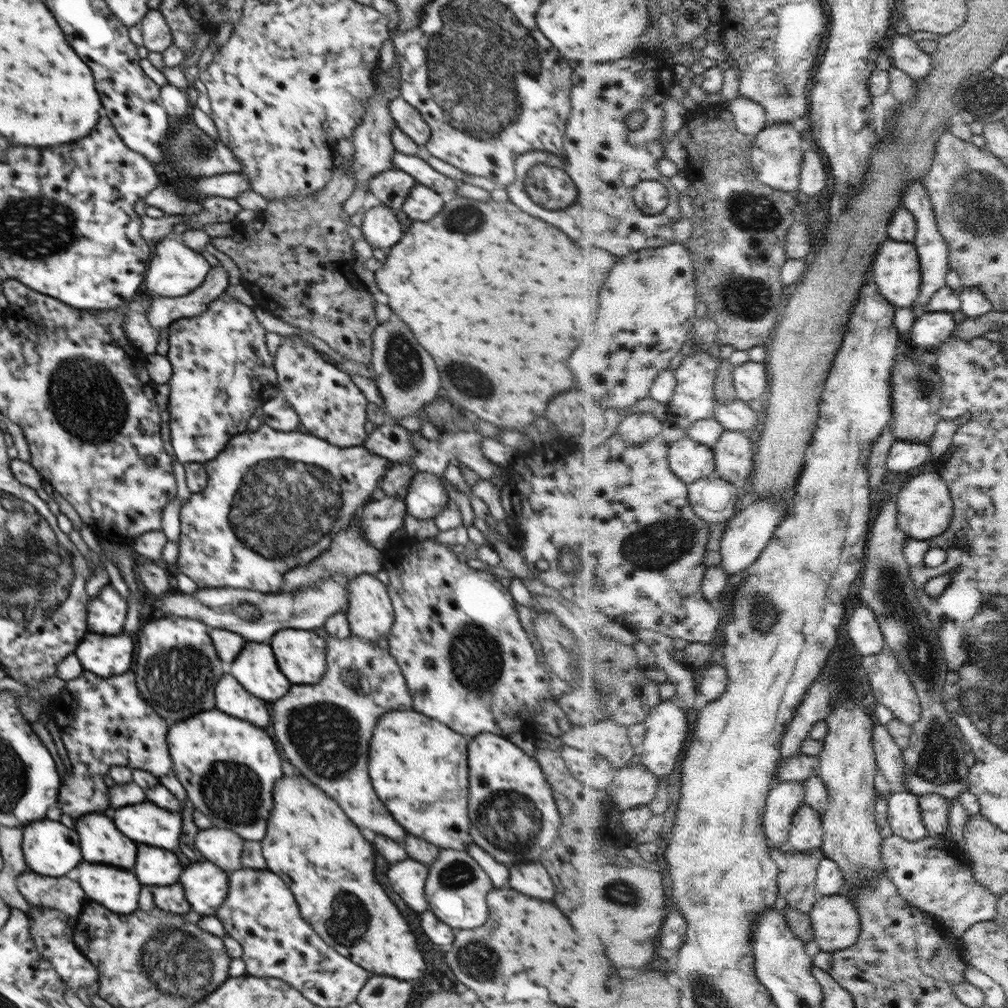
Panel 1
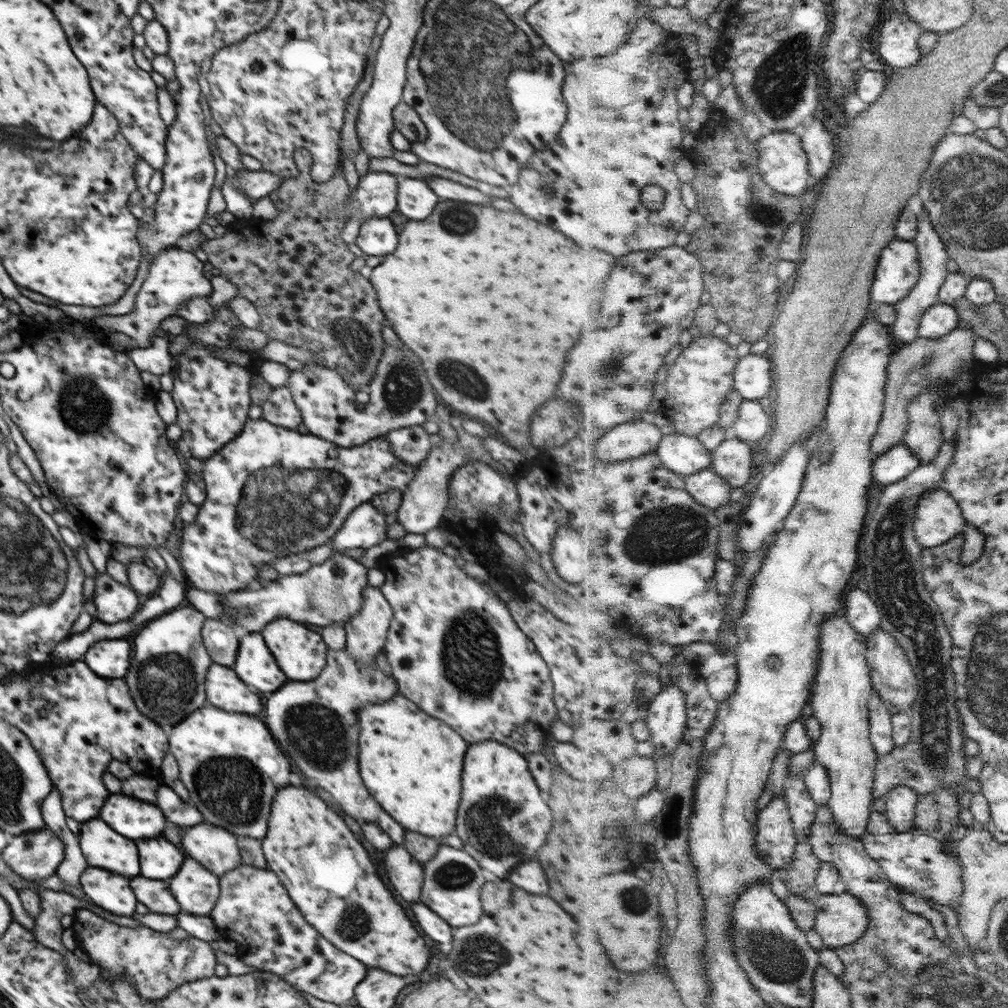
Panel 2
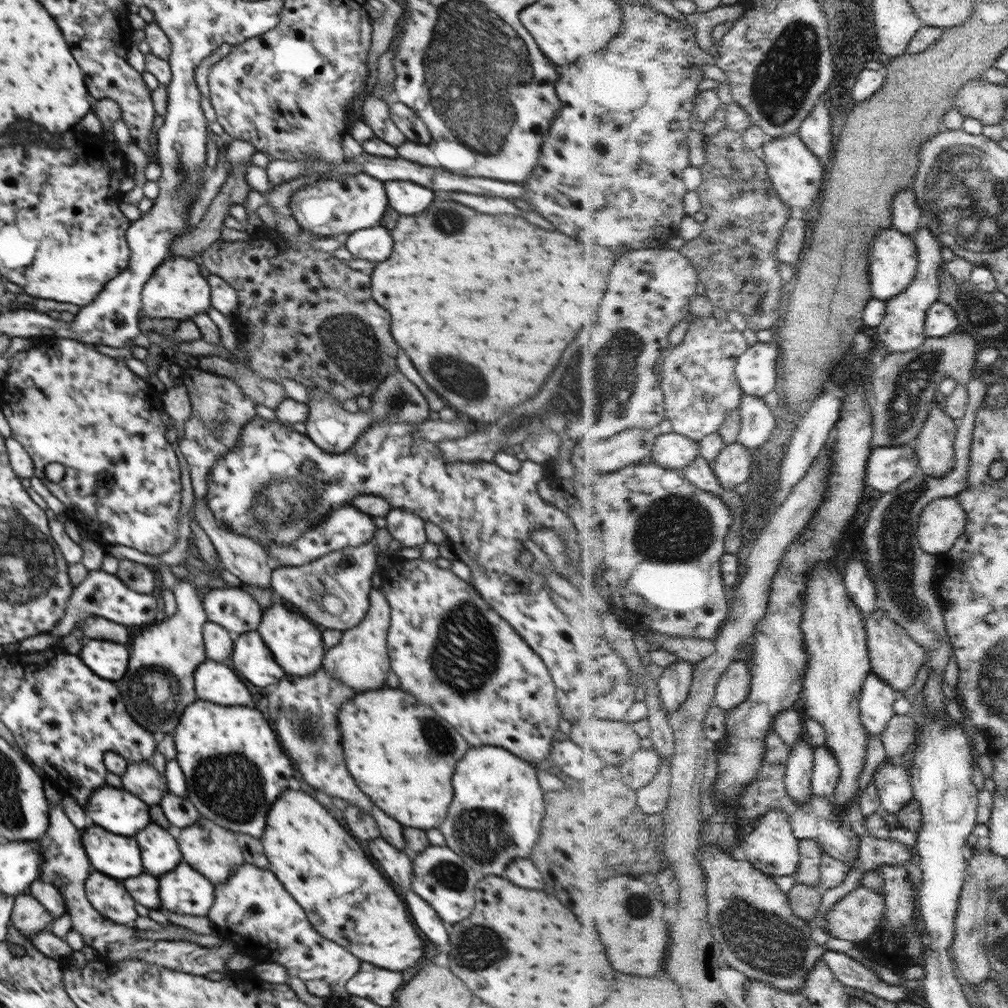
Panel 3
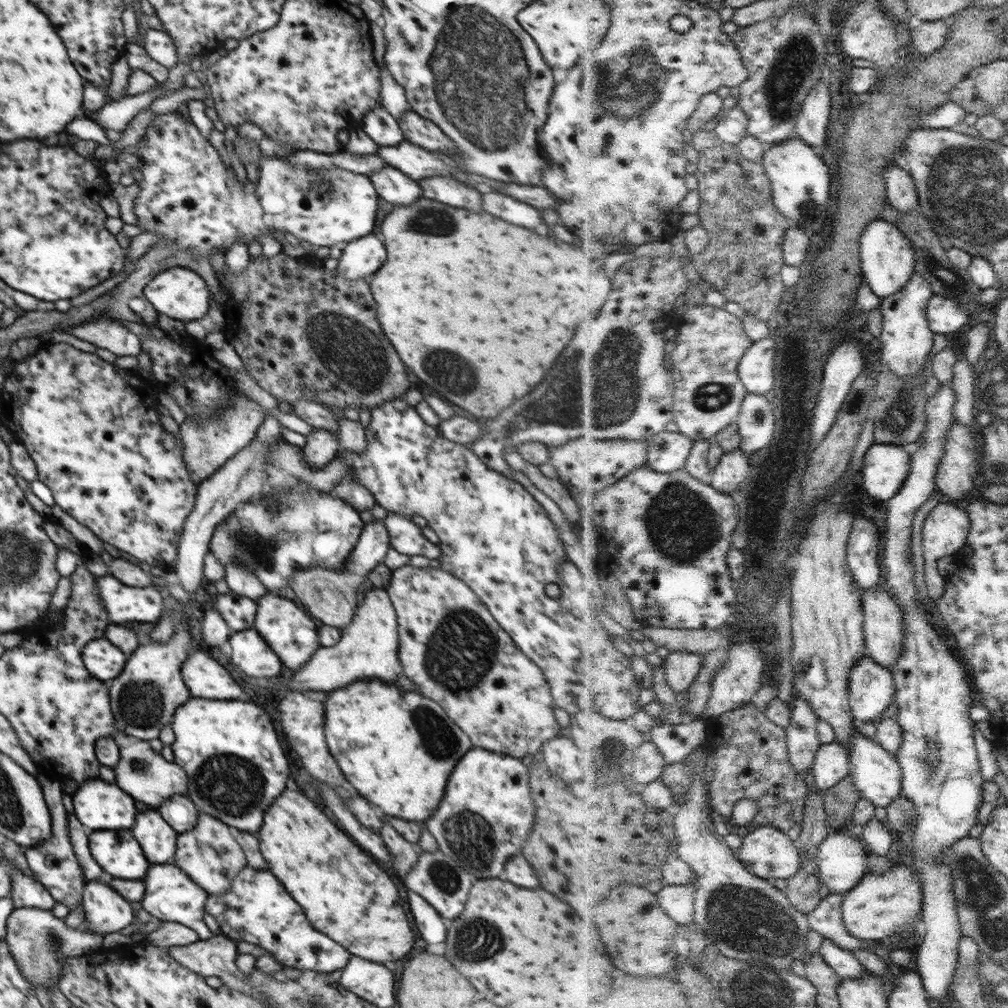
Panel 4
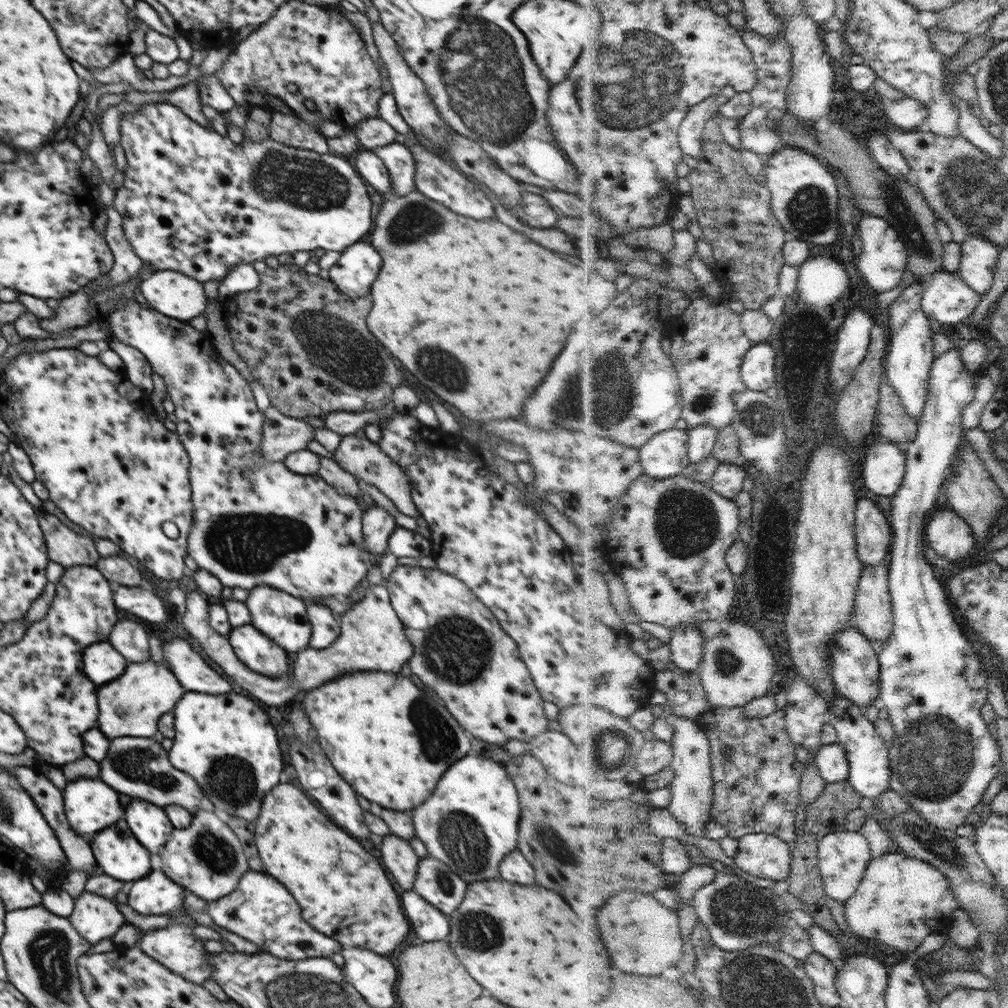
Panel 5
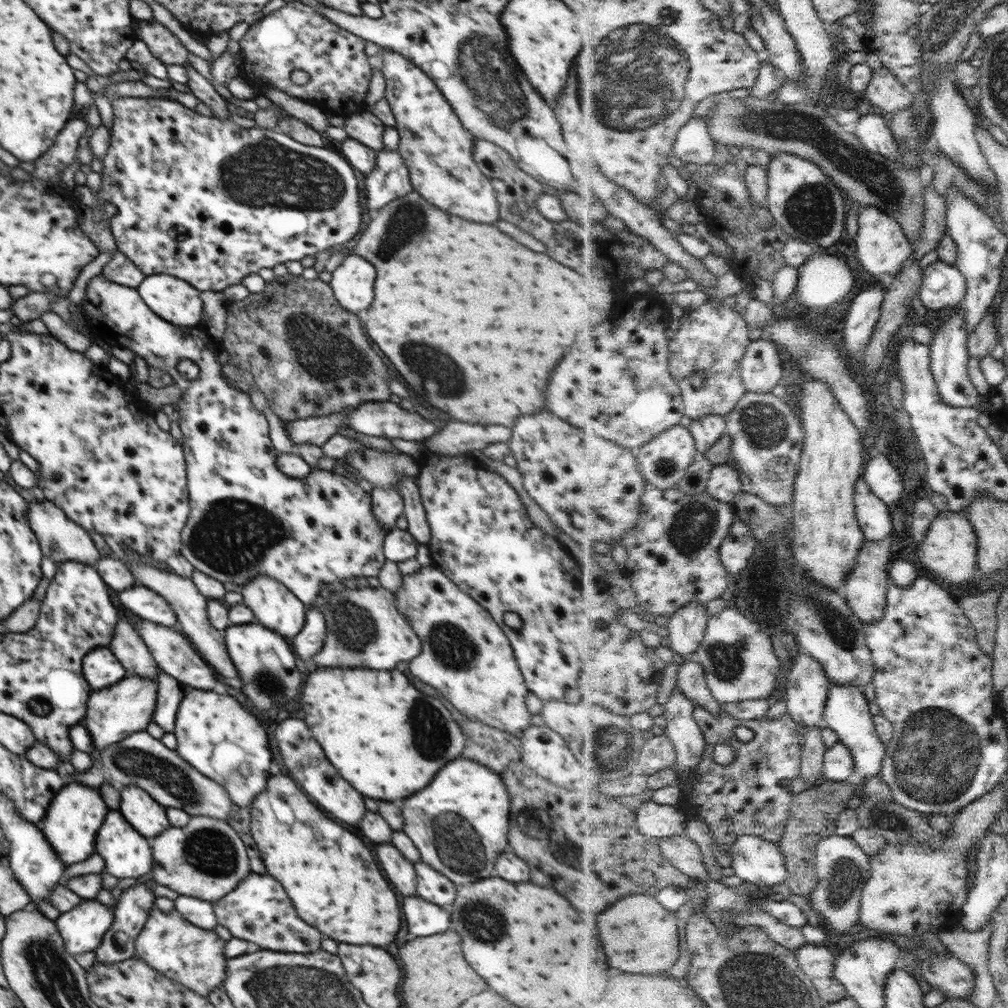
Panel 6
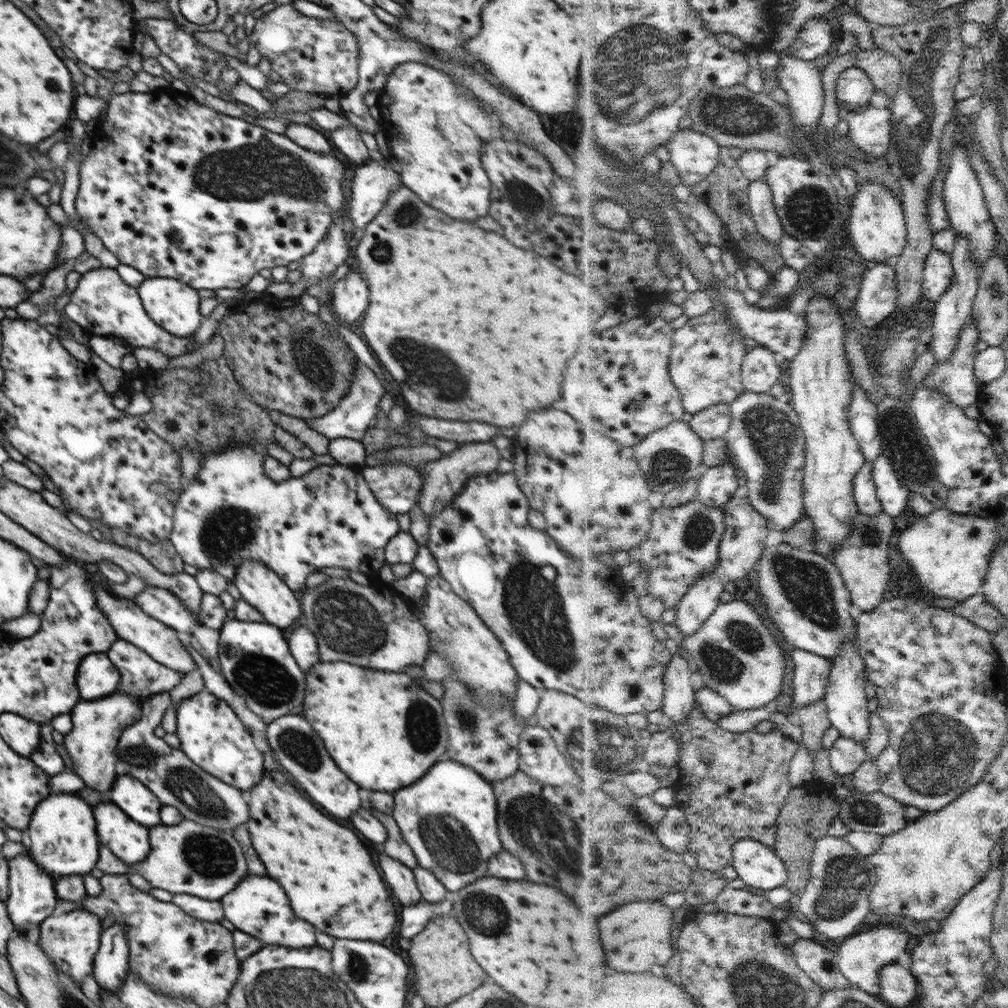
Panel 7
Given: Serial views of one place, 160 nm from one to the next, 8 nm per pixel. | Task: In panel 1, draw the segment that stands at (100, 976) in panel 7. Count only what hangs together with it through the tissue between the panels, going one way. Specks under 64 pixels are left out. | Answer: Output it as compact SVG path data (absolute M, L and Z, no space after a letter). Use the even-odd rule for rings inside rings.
M210 861L192 862L179 877L193 911L214 917L229 891L229 872Z

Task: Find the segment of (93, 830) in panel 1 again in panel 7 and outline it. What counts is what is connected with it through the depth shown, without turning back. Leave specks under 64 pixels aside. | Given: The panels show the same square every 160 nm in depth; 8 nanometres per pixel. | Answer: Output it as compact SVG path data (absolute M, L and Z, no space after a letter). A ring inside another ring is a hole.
M108 801L98 803L93 807L99 843L107 846L110 852L126 864L142 862L151 851L150 832L148 828L142 828L134 820L130 820L126 813L118 808L118 805Z

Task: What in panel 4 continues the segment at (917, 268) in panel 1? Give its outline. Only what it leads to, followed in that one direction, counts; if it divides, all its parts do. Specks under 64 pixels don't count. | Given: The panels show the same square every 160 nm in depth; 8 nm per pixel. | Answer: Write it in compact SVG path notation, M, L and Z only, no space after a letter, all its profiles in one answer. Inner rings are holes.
M882 218L875 220L861 240L863 272L876 294L884 298L896 295L910 284L917 272L917 250L913 240L896 224Z

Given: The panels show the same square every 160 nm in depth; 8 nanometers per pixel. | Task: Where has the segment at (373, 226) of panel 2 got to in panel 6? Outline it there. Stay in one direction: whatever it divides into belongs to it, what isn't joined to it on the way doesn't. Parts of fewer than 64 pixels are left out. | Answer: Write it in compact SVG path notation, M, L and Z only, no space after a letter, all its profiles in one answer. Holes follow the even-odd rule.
M356 252L344 253L342 262L331 273L329 285L335 299L352 314L363 315L372 302L374 265Z

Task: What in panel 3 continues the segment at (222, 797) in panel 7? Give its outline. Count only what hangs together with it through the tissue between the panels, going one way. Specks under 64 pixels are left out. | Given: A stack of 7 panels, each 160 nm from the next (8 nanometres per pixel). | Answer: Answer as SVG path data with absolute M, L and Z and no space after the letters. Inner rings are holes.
M152 761L128 762L121 779L125 791L152 806L159 805L165 794L170 793L166 778L160 777L152 766Z

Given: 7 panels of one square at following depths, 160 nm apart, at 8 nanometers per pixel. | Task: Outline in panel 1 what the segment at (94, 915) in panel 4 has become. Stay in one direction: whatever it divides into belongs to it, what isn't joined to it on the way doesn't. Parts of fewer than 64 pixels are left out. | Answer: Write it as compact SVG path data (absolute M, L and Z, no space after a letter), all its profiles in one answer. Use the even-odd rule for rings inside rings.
M82 861L78 866L78 882L86 898L116 914L130 914L138 909L142 886L128 870L108 868Z

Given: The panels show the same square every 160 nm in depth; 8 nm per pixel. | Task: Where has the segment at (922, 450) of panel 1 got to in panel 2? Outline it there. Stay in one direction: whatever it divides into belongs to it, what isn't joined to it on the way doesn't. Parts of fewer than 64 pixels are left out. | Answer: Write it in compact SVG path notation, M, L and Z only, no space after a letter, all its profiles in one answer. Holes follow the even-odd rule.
M905 442L876 458L874 476L887 487L908 478L922 466L921 457Z

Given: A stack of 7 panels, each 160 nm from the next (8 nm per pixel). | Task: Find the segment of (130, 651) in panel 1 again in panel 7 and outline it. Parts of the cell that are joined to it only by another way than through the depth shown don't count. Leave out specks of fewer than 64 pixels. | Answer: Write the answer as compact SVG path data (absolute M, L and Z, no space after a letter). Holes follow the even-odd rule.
M105 653L88 654L79 665L76 684L84 700L112 694L119 685L120 671Z

